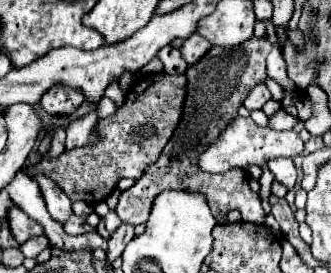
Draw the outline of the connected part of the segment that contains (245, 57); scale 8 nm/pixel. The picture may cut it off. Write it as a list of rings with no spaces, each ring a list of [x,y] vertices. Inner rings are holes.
[[[253,37],[241,43],[241,47],[211,47],[207,55],[191,65],[187,75],[187,97],[183,103],[183,115],[181,121],[161,151],[157,163],[145,169],[143,177],[137,179],[137,183],[123,191],[117,203],[115,213],[125,223],[145,223],[149,219],[149,211],[153,207],[153,199],[165,191],[165,189],[185,189],[193,193],[203,193],[207,197],[207,203],[211,207],[211,213],[215,217],[229,213],[233,209],[241,211],[245,223],[263,223],[265,211],[261,207],[259,195],[253,195],[249,187],[249,175],[243,169],[229,169],[227,173],[211,175],[197,167],[197,157],[201,151],[205,151],[211,143],[217,141],[221,131],[239,115],[237,109],[243,105],[245,95],[257,85],[267,79],[267,67],[265,57],[269,55],[269,39],[267,37]]]

